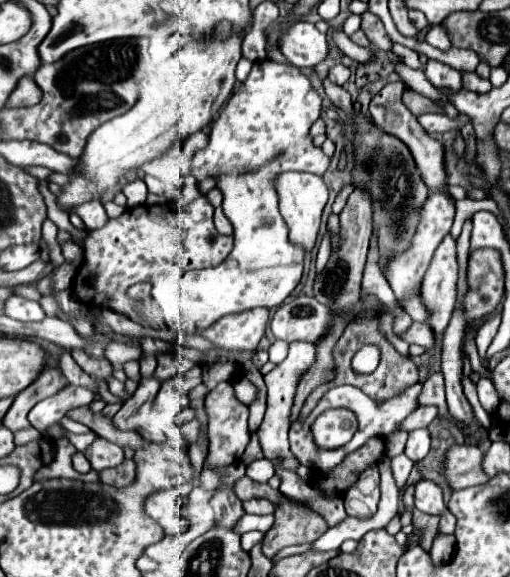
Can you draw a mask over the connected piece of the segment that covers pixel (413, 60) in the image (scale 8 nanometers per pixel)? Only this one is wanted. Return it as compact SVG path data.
M397 43L397 45L393 45L393 53L395 53L395 55L399 55L405 65L413 69L419 69L421 67L419 55L415 51Z

